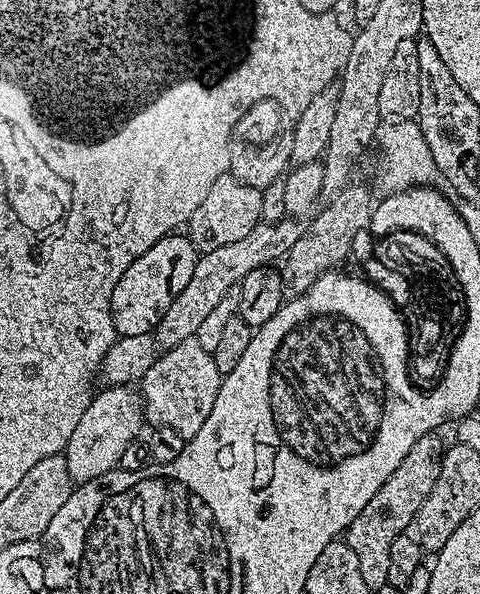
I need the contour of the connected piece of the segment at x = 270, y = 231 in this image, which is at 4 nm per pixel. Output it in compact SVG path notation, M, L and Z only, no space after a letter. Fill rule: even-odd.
M283 217L280 223L267 223L260 221L251 230L252 237L245 236L241 241L233 241L229 245L221 245L221 249L204 251L200 254L199 261L189 279L189 285L177 293L173 305L161 317L152 333L137 333L136 335L119 335L103 358L100 367L100 376L108 386L130 386L138 384L149 373L149 365L161 354L160 348L166 349L173 345L181 345L181 341L194 339L198 329L205 322L217 303L225 297L229 289L238 287L241 280L258 267L274 264L274 259L282 260L293 249L299 238L305 234L305 227L298 218ZM155 339L160 343L160 348L155 348ZM127 354L134 363L127 363Z

